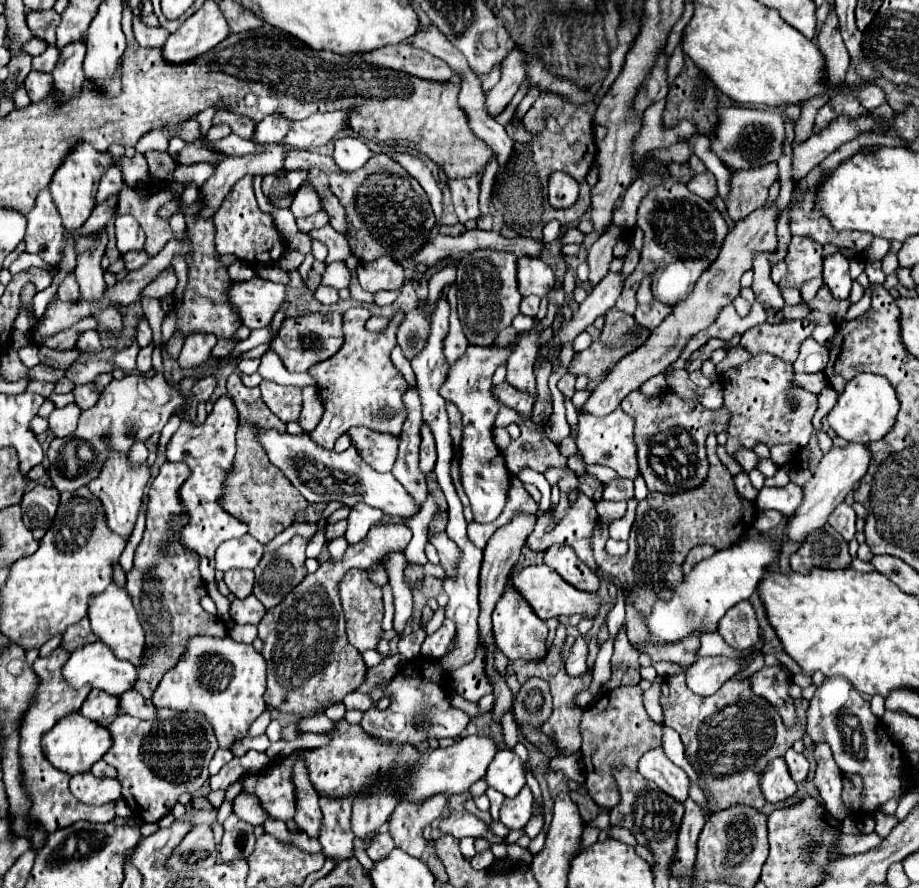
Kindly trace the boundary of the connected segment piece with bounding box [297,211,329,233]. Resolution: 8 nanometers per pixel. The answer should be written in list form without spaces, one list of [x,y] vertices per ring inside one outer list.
[[[319,211],[317,215],[311,215],[311,217],[305,217],[305,219],[297,219],[299,229],[305,231],[305,233],[309,233],[313,229],[321,229],[327,223],[329,223],[329,217],[325,215],[325,211]]]

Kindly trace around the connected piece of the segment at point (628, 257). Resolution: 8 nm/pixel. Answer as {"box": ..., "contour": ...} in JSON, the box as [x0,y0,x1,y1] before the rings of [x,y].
{"box":[621,245,639,281],"contour":[[[629,245],[629,247],[627,247],[627,253],[625,253],[625,265],[623,265],[623,269],[621,269],[623,281],[633,273],[633,269],[637,267],[637,263],[639,263],[639,253]]]}

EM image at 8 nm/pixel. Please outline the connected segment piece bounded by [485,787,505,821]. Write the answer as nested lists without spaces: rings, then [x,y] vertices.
[[[487,787],[485,795],[487,795],[487,797],[489,797],[489,801],[491,801],[491,817],[493,817],[495,821],[499,821],[499,807],[501,807],[501,803],[503,803],[503,799],[505,799],[505,797],[503,797],[499,791],[491,789],[491,787]]]

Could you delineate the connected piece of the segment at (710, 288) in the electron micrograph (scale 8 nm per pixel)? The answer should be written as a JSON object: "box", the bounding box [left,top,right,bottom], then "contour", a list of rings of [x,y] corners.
{"box":[583,205,777,417],"contour":[[[771,205],[769,209],[757,209],[751,215],[747,215],[743,221],[735,223],[733,229],[729,229],[725,243],[717,255],[717,259],[711,263],[711,267],[697,279],[691,295],[683,301],[679,301],[673,309],[673,313],[659,325],[653,329],[651,337],[647,339],[645,345],[641,345],[637,351],[633,351],[631,355],[625,355],[613,369],[611,373],[591,391],[591,395],[587,397],[583,409],[589,415],[595,417],[605,417],[609,413],[613,413],[621,401],[633,391],[639,389],[639,385],[643,385],[649,377],[665,373],[665,369],[681,355],[683,347],[689,343],[689,339],[693,335],[697,335],[699,331],[707,329],[719,315],[719,311],[733,303],[733,299],[739,295],[739,279],[745,271],[749,271],[753,267],[753,257],[755,253],[771,253],[777,247],[777,219],[775,219],[775,205]]]}

